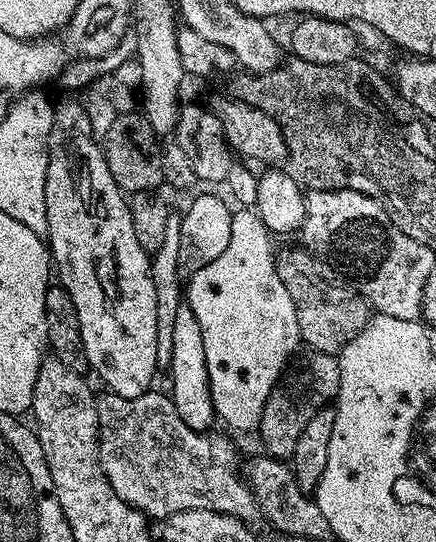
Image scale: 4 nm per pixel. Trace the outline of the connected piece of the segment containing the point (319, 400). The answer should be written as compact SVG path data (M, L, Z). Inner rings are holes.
M328 352L310 354L306 365L295 376L288 376L272 390L272 394L264 406L262 420L257 427L257 431L262 432L262 444L266 447L263 449L275 458L293 457L296 442L300 438L304 426L308 426L308 422L313 418L315 412L319 408L329 405L340 390L338 357Z

